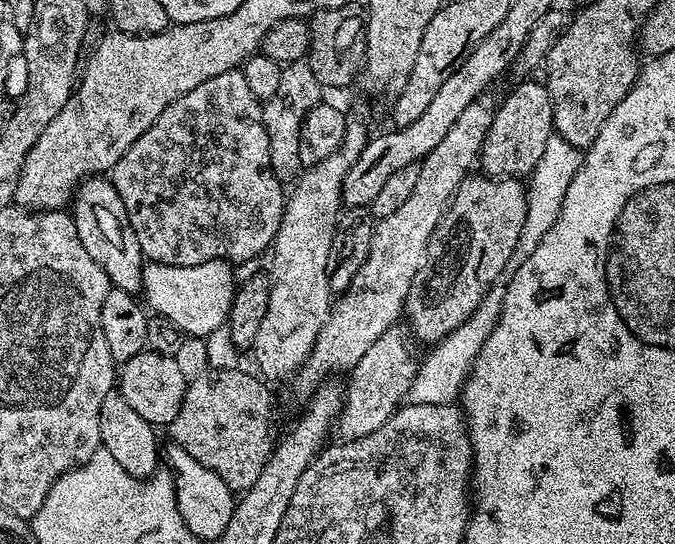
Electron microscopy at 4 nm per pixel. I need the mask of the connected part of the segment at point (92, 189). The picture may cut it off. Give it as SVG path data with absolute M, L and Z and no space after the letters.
M104 174L85 178L70 201L70 215L78 230L78 238L82 238L82 246L86 246L86 254L102 266L109 285L130 294L139 293L144 287L146 261L128 221L126 206L122 206L122 198L118 198L118 190L111 179Z

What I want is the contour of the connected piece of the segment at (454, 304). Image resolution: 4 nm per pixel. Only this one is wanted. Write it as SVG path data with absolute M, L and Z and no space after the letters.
M469 174L458 186L458 190L448 203L444 217L438 222L430 242L426 246L424 265L414 274L414 282L410 286L410 294L404 299L403 315L417 341L429 340L435 346L442 338L449 336L484 300L485 294L497 283L496 280L504 272L508 263L513 263L516 247L522 234L522 226L526 222L528 209L528 190L525 181L511 176L489 176L487 174Z

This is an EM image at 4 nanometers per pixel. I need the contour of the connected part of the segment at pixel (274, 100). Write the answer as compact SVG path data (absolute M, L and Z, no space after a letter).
M304 60L283 65L280 73L282 79L278 81L277 92L262 104L266 134L270 138L270 162L268 164L278 179L282 182L292 182L299 177L305 167L298 154L302 122L308 111L316 104L321 103L322 89L318 78L314 78L314 70L310 70L310 66Z

